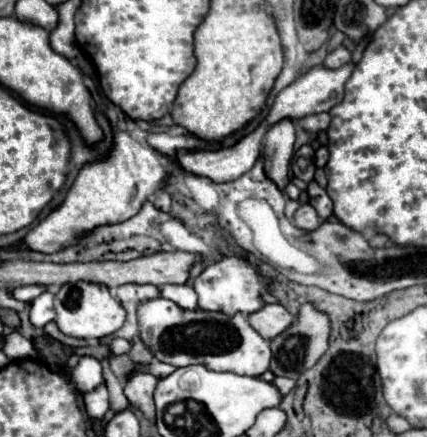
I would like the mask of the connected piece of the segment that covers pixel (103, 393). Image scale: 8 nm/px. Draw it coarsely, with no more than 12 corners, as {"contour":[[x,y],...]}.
{"contour":[[107,387],[83,395],[91,419],[103,419],[109,409]]}

